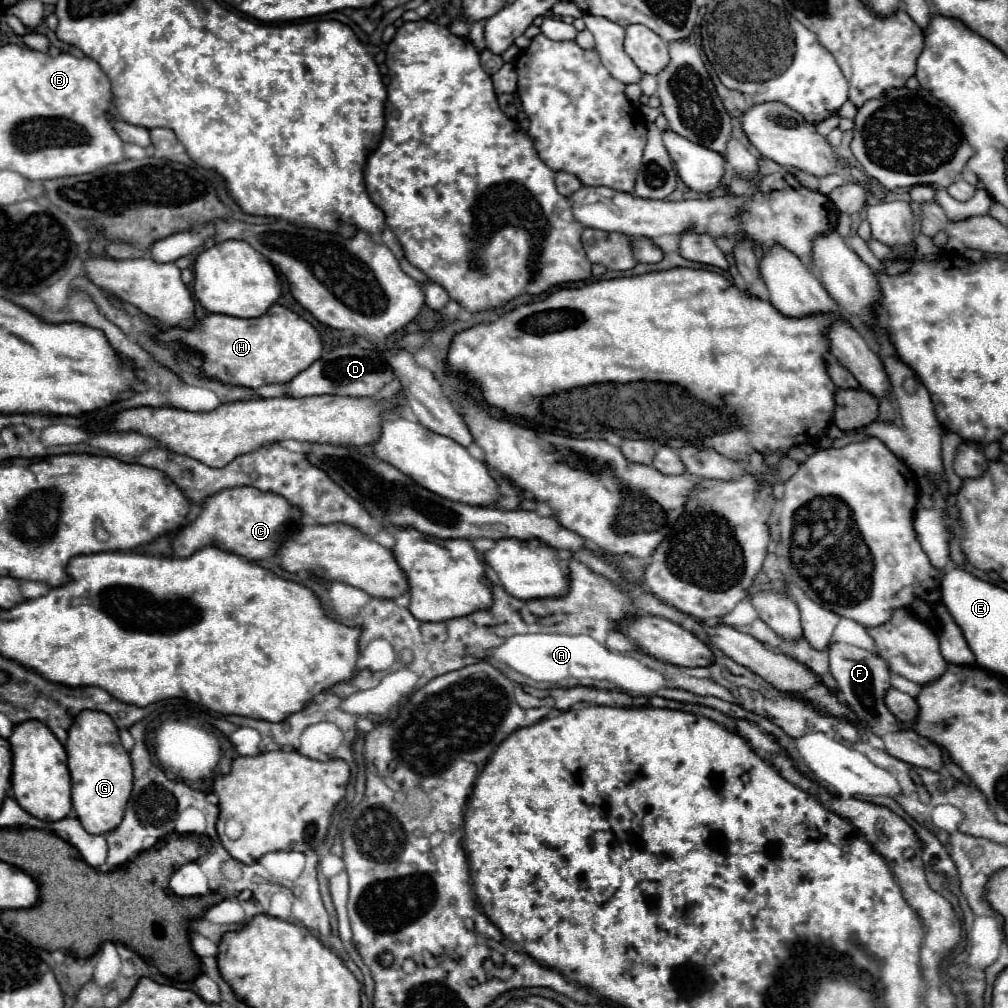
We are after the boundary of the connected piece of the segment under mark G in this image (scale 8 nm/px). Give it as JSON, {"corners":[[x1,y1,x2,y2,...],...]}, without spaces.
{"corners":[[82,711,68,731,66,753,72,775,72,803,82,827,92,835,104,835,116,829,132,793,130,755,120,747,118,727,100,711]]}

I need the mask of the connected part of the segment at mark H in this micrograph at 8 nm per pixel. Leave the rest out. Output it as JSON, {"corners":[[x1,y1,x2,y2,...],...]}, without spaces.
{"corners":[[278,303,272,305,266,315,256,319,208,315,204,321,200,321,200,331,180,331,180,327,172,327,158,337,160,343,168,343,172,339,184,343,186,347,192,347,192,351,204,351,204,375,222,383,242,385,250,389,292,381,300,371,320,359,324,351,320,333,298,313]]}

